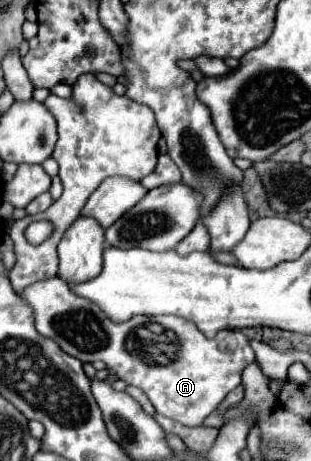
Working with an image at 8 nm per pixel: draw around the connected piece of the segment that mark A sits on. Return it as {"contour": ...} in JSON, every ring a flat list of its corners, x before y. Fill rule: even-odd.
{"contour":[[60,277,38,281,18,295,32,307,40,335,54,339,82,363,104,361,122,381,140,387,160,415,186,427,202,425,224,397,240,385,244,367,254,363,250,339,242,331,224,329,214,339,208,339,192,321,172,315,140,315,124,323,112,323,92,301,72,295]]}

